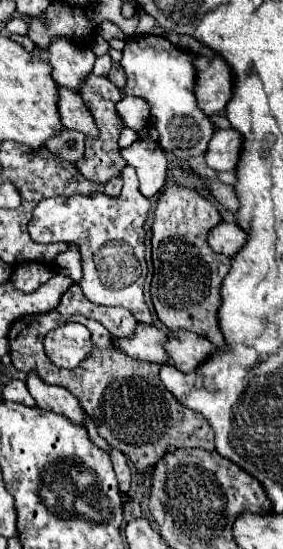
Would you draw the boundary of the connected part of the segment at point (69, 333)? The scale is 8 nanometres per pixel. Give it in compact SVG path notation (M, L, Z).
M80 323L60 325L44 339L48 359L62 369L76 369L92 353L92 349L90 331Z

